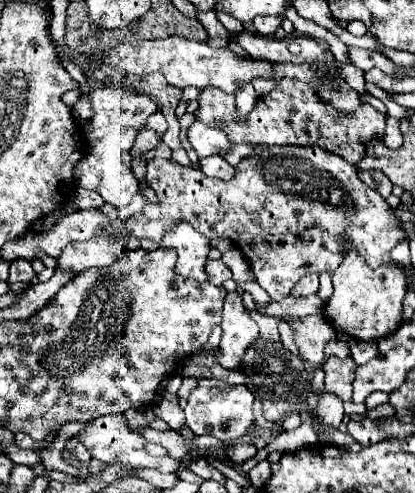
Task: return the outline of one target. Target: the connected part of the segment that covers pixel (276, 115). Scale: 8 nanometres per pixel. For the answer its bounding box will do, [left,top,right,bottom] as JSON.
[195,79,385,165]

